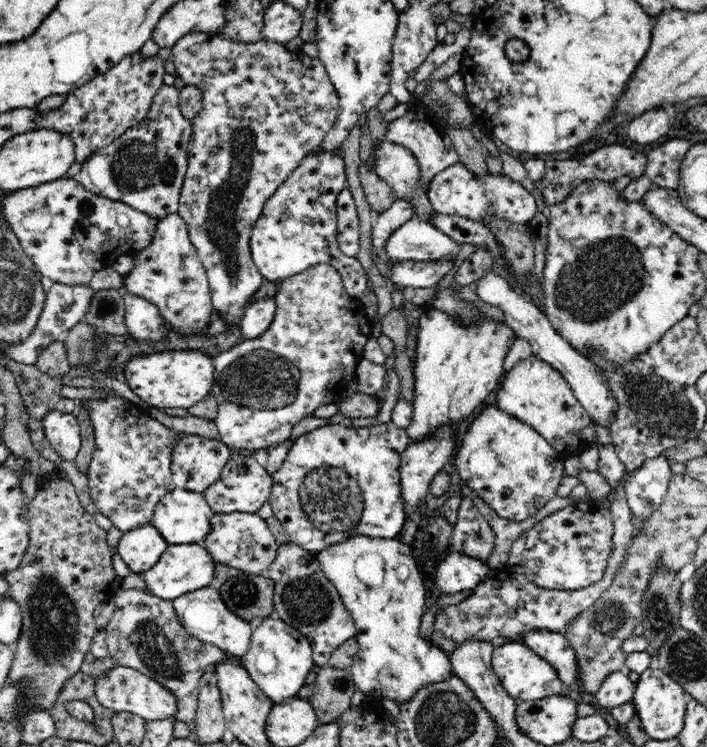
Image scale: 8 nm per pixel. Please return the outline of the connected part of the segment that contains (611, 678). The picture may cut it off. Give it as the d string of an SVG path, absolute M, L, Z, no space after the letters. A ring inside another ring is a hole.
M628 670L611 672L602 681L600 688L595 692L598 699L597 707L600 712L606 712L615 706L633 700L636 692L636 683L628 677Z

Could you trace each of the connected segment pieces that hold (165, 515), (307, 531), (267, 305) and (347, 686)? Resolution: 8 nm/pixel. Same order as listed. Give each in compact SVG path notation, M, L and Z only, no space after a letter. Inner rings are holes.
M175 487L175 490L158 502L151 524L161 533L168 545L202 544L211 530L213 514L202 493Z
M392 421L364 428L326 424L298 437L288 450L280 470L272 474L269 499L273 516L282 523L289 543L317 553L342 542L347 536L399 538L404 522L408 520L401 492L401 452L410 443L406 429L398 428Z
M260 298L250 303L244 311L243 317L236 326L244 340L258 338L272 324L276 310L275 300Z
M329 665L318 668L309 701L316 711L319 724L337 721L351 707L350 698L355 690L349 668Z

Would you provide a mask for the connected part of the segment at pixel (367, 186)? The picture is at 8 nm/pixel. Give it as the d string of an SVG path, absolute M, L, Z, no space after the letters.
M364 163L358 168L358 176L371 208L377 213L388 210L397 199L394 191L392 191L392 187L386 184L382 177L369 170Z

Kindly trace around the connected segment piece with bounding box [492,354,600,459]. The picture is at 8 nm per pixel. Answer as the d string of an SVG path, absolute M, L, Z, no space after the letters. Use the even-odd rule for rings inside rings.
M534 354L520 360L514 368L504 374L492 399L495 406L529 424L559 453L568 458L576 459L582 452L600 445L594 429L594 419L576 399L566 379L560 375L558 369L554 369Z

